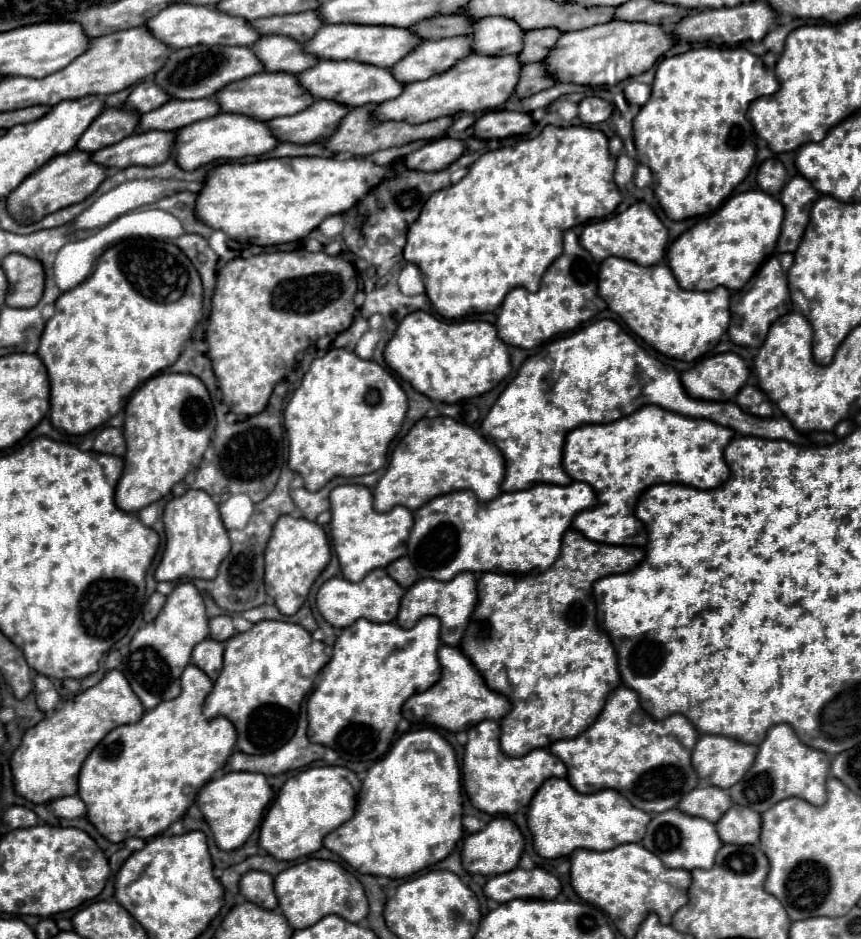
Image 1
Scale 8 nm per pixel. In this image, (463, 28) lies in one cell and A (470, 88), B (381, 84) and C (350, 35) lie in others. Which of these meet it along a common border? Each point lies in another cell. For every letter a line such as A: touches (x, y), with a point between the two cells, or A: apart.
A: apart
B: apart
C: touches (416, 33)

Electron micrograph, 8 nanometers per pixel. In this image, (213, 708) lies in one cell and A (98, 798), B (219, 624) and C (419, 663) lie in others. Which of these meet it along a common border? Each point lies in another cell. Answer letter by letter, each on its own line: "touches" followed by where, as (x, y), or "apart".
A: touches (219, 716)
B: touches (229, 638)
C: touches (318, 677)

